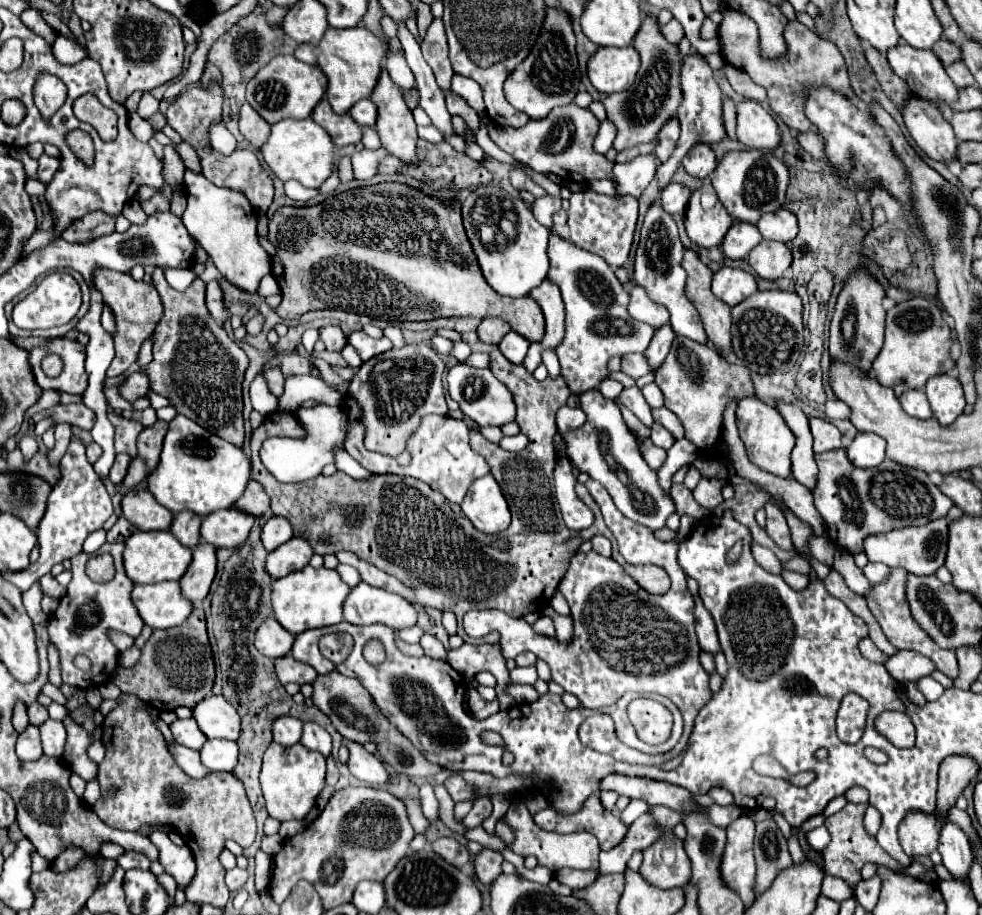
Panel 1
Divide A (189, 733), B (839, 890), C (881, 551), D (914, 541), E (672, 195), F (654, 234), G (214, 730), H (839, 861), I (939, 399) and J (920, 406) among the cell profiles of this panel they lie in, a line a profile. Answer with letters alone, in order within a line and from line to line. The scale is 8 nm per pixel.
A
B
C D
E
F
G
H
I
J

